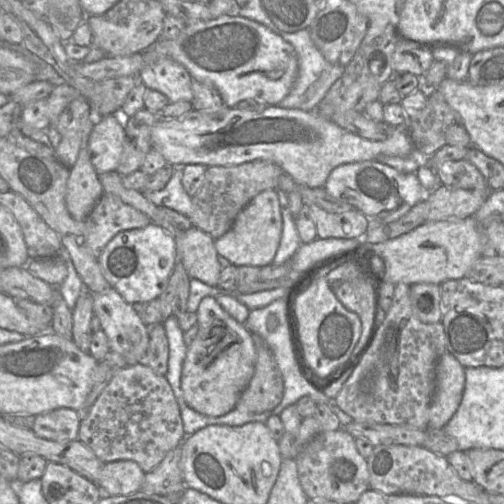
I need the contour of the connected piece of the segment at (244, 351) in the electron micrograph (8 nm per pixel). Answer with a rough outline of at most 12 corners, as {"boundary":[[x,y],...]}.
{"boundary":[[214,297],[195,312],[180,385],[219,417],[254,374],[252,333]]}

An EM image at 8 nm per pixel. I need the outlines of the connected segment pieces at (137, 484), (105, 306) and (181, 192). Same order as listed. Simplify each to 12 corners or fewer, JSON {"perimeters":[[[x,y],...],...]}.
{"perimeters":[[[132,460],[105,463],[96,484],[109,496],[141,490]],[[114,288],[93,293],[110,350],[141,363],[150,339],[134,307]],[[175,167],[161,191],[144,191],[158,207],[189,216],[192,197],[183,185],[183,170]]]}

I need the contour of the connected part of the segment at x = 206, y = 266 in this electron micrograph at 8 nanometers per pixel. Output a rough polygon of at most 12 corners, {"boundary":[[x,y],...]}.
{"boundary":[[196,227],[175,234],[190,279],[217,286],[215,240]]}

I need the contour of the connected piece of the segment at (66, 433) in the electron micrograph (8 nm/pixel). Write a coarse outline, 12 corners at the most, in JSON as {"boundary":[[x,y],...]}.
{"boundary":[[71,408],[36,416],[33,432],[53,441],[78,440],[81,419]]}

